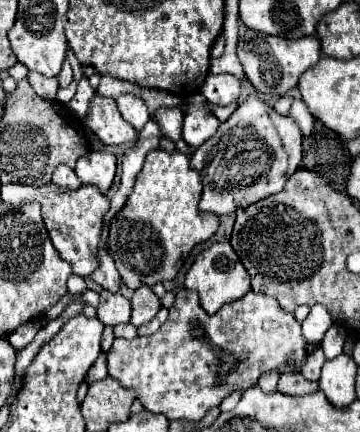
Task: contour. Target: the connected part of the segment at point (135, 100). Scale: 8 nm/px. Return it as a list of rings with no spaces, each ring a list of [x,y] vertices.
[[[123,94],[117,98],[117,106],[121,116],[139,132],[145,122],[149,120],[149,110],[143,102],[143,98],[139,98],[137,94]]]

